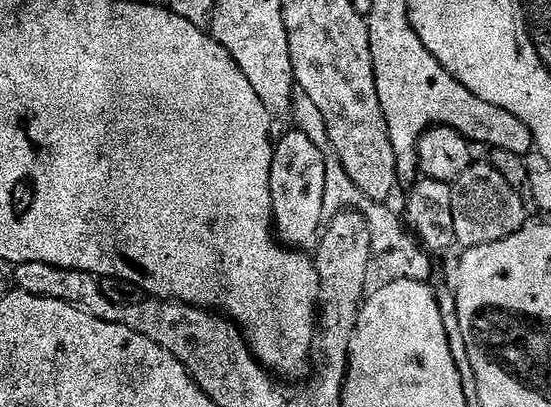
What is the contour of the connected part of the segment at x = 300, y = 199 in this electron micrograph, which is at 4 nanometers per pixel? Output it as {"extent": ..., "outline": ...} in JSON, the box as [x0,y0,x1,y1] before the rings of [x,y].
{"extent":[271,131,325,247],"outline":[[[290,131],[278,138],[271,168],[271,216],[278,240],[287,247],[314,246],[325,225],[325,159],[309,135]]]}

